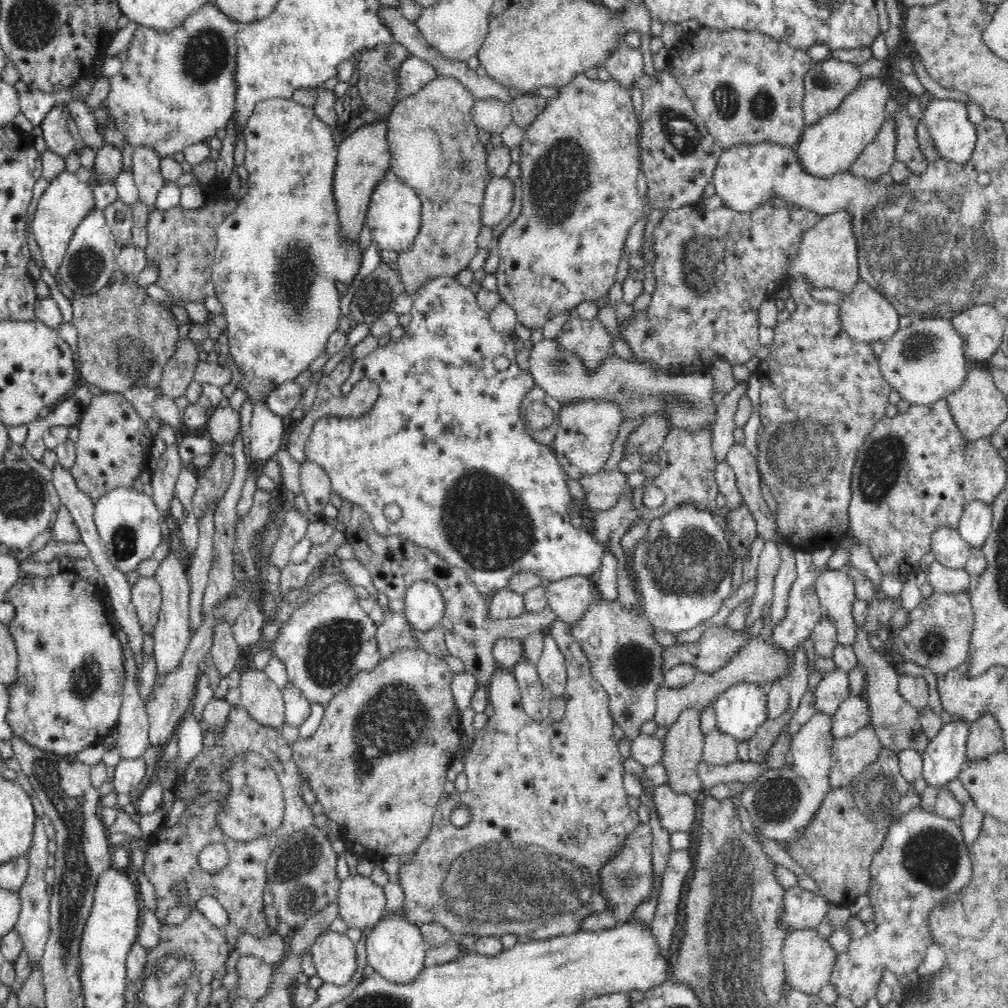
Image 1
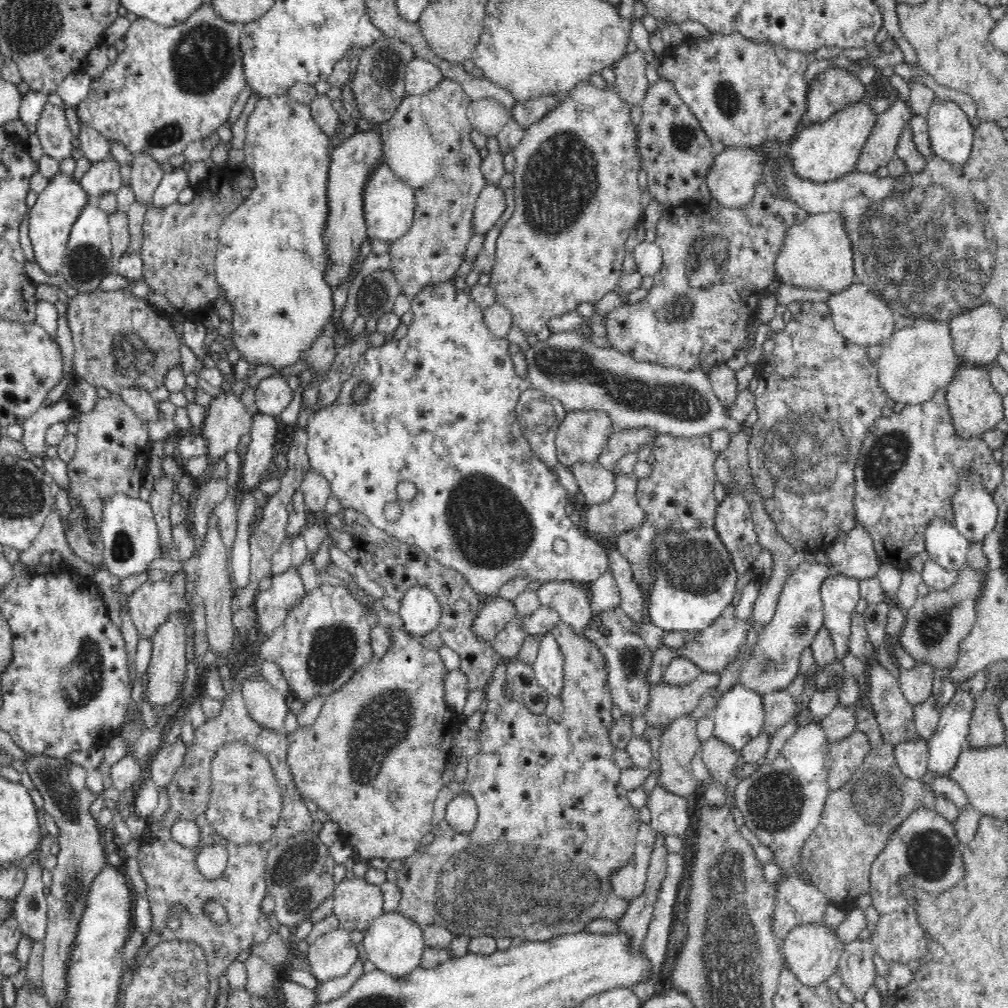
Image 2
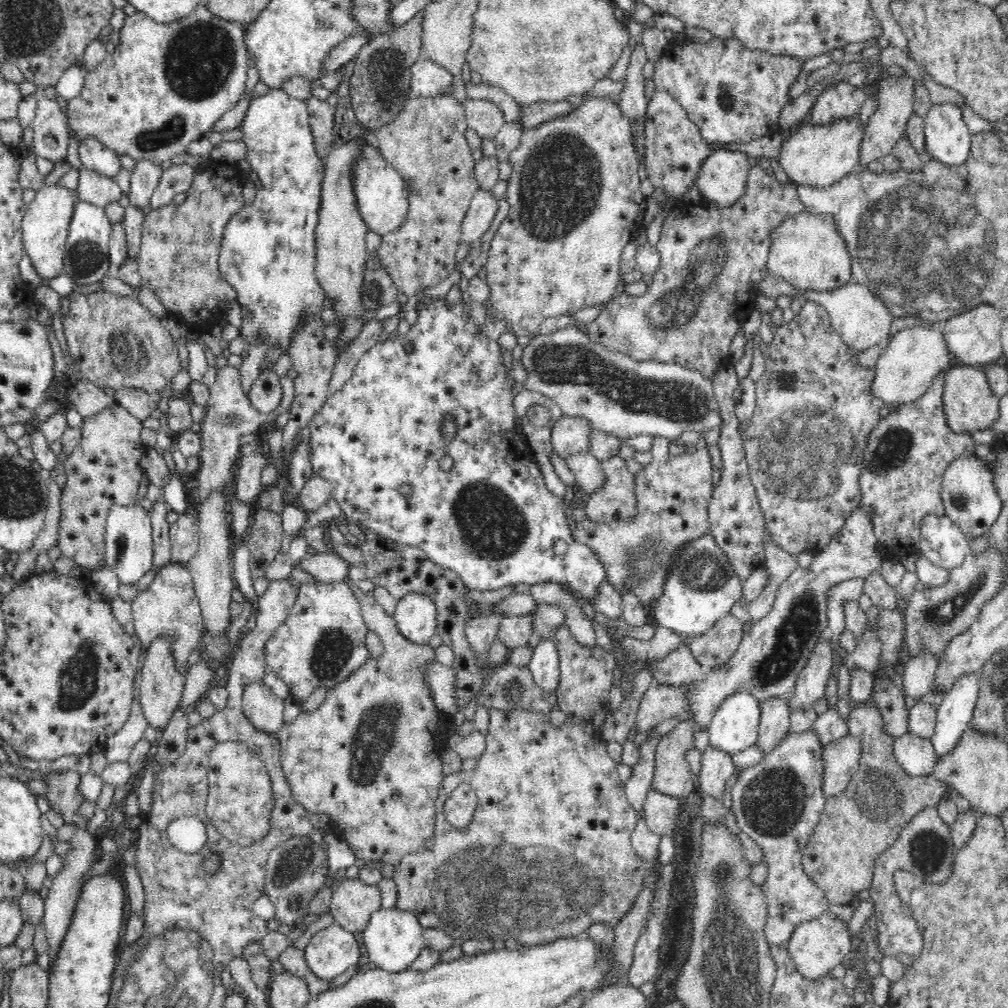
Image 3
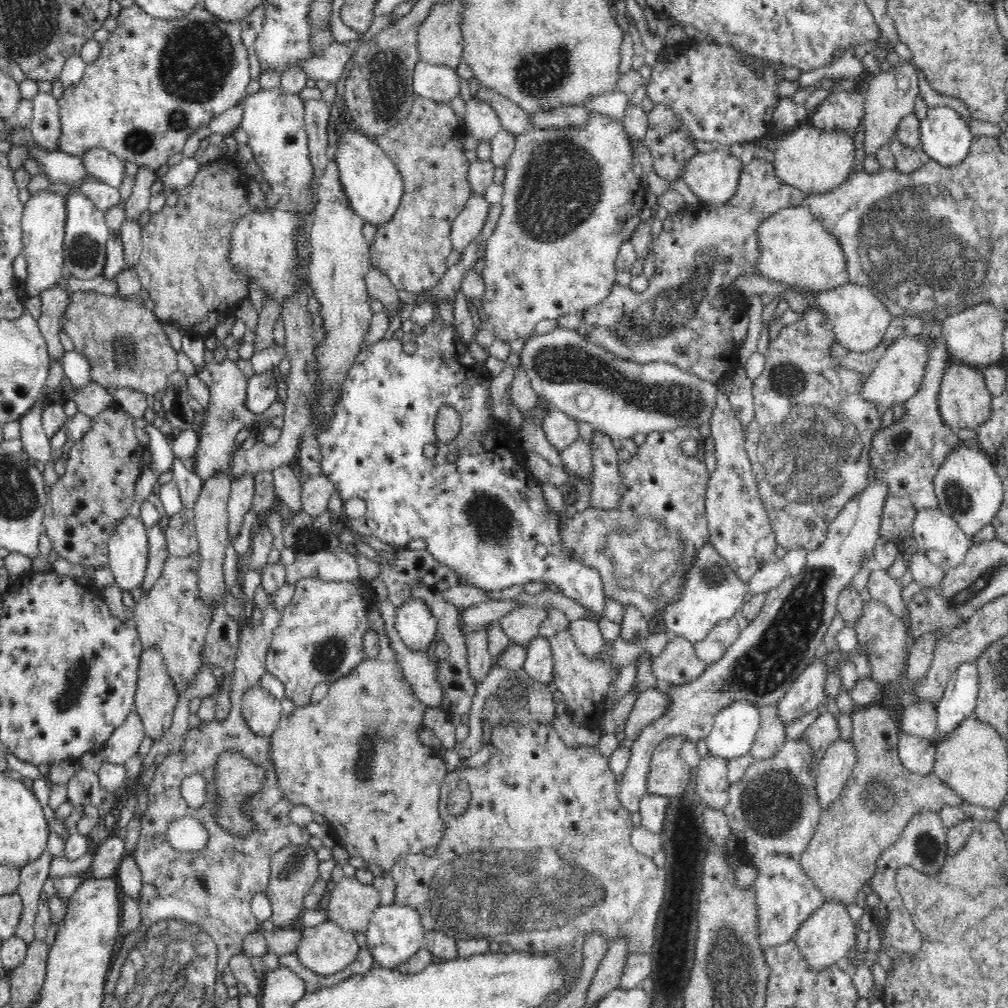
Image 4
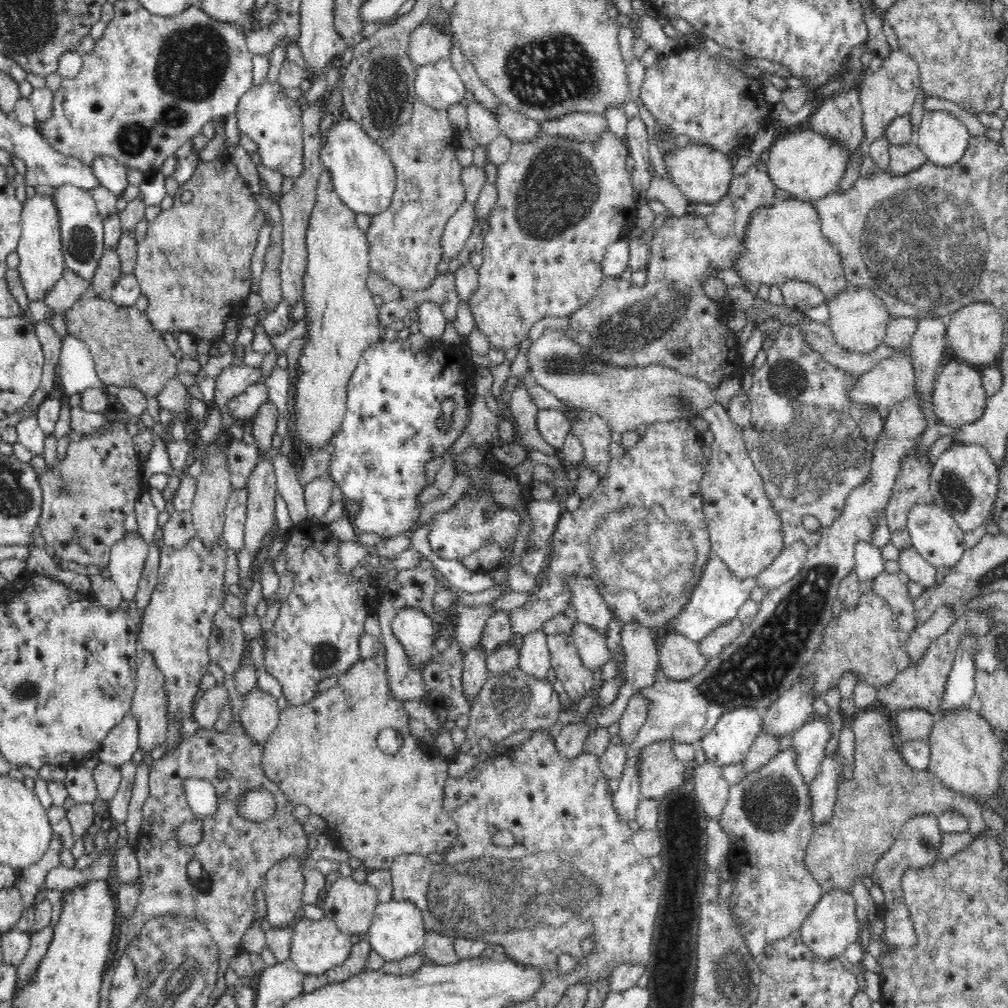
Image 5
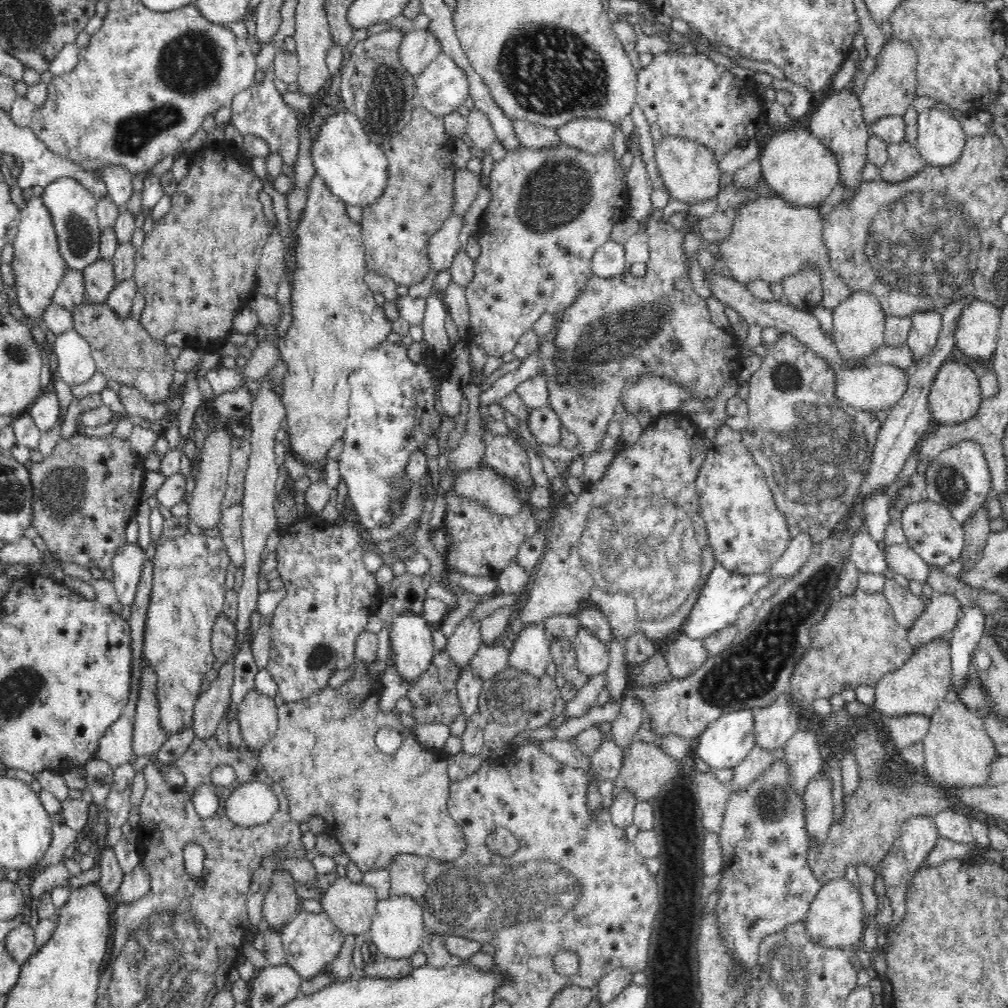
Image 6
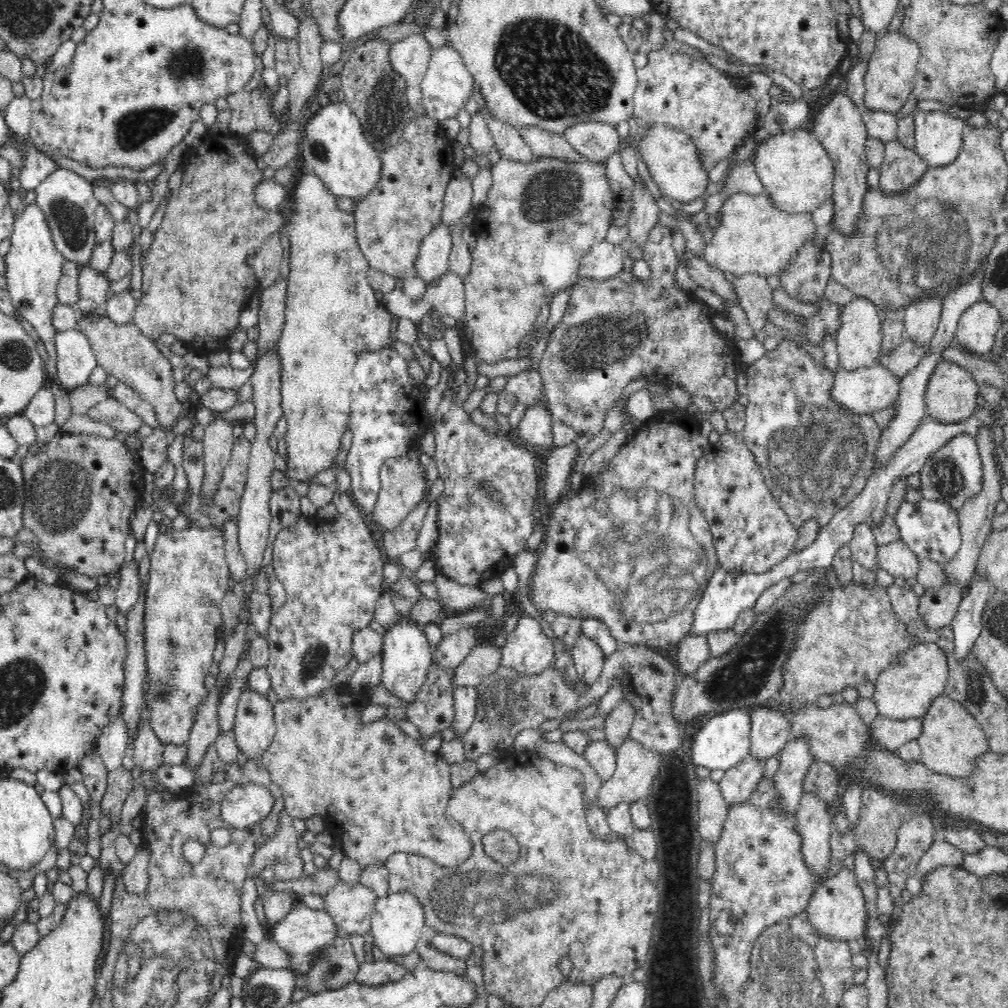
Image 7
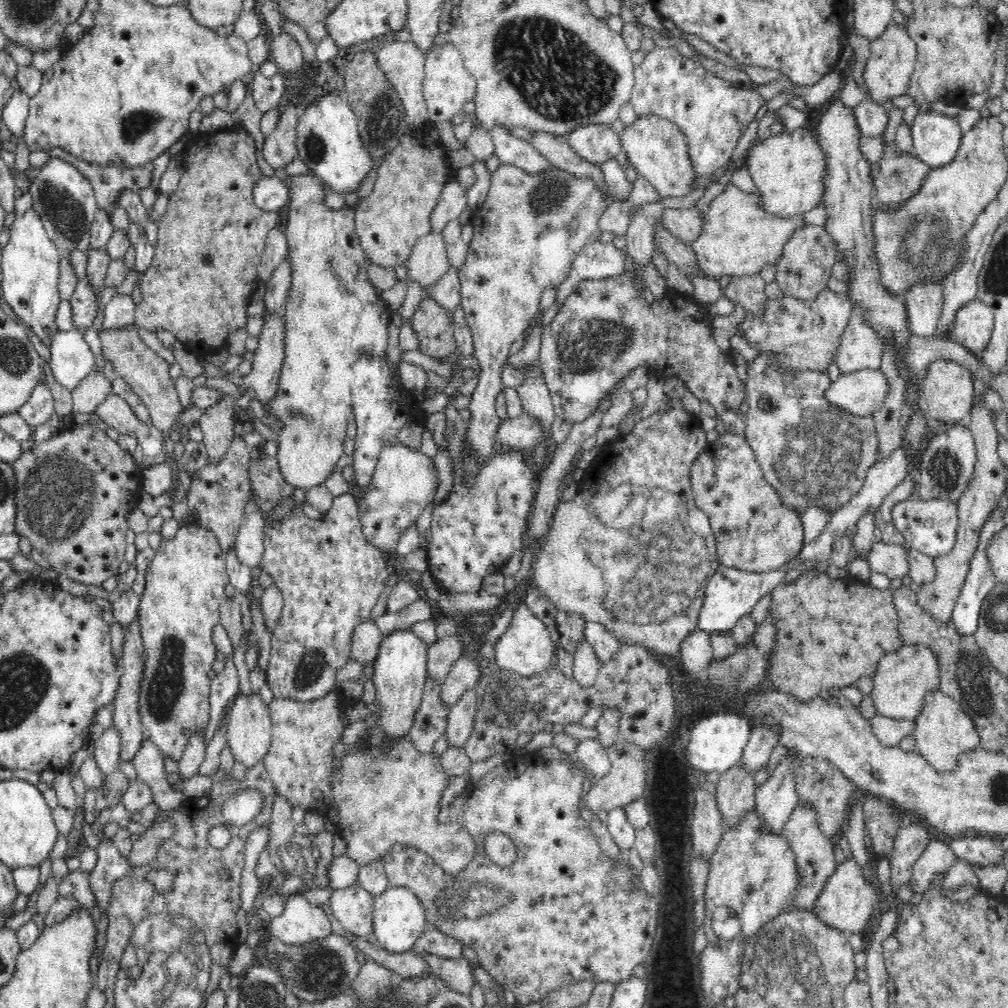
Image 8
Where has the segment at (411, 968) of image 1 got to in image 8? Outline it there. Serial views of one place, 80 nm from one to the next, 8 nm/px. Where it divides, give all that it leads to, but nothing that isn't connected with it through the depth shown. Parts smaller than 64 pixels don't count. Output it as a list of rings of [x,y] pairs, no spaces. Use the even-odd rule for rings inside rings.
[[[389,886],[384,893],[375,896],[373,916],[376,943],[388,952],[401,954],[413,951],[414,944],[425,934],[427,918],[423,905],[407,887]]]

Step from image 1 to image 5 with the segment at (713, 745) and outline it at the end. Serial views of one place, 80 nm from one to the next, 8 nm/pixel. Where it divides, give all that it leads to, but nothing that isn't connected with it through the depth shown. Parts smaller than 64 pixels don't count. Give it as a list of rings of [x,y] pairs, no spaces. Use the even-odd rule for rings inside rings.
[[[706,760],[694,769],[693,778],[693,791],[706,818],[719,822],[730,790],[728,781],[722,775],[722,767]]]

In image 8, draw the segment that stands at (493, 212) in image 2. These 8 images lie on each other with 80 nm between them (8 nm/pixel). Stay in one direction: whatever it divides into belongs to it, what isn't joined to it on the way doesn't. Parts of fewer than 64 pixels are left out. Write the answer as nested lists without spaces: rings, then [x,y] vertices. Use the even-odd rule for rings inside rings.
[[[431,231],[421,236],[412,246],[406,266],[400,271],[400,279],[406,286],[415,280],[425,294],[425,290],[450,269],[447,254],[441,231]]]

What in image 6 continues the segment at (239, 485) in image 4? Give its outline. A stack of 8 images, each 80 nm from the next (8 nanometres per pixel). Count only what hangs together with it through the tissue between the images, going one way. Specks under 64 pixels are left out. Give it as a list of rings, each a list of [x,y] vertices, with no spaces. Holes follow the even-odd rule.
[[[238,502],[232,508],[222,511],[222,518],[217,524],[233,570],[243,566],[245,561],[245,551],[240,530],[241,509],[242,505]]]

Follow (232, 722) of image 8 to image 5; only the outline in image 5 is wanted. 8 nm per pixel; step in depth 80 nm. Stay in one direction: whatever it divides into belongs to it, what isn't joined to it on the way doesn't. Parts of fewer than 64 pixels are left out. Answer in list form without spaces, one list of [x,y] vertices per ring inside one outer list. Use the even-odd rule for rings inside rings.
[[[255,687],[243,696],[239,718],[242,718],[241,725],[248,738],[263,744],[275,731],[280,712],[276,698]]]

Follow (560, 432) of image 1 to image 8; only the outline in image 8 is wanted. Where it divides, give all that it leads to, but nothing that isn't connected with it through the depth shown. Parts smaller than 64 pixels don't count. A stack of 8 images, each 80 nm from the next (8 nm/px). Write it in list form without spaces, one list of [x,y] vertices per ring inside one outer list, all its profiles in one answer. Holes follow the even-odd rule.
[[[522,414],[517,418],[502,420],[494,436],[495,447],[502,451],[523,451],[529,448],[540,434],[540,423]]]

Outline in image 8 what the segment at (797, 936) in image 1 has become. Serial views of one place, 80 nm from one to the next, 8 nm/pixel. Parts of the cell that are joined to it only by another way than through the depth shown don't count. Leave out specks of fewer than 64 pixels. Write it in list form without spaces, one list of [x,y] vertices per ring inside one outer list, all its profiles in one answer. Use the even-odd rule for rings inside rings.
[[[844,858],[824,886],[823,894],[820,895],[819,902],[812,912],[823,918],[828,926],[832,926],[832,929],[840,930],[840,933],[862,934],[868,921],[883,910],[881,896],[878,896],[874,886],[864,882],[864,878],[866,878],[864,868],[858,861]]]

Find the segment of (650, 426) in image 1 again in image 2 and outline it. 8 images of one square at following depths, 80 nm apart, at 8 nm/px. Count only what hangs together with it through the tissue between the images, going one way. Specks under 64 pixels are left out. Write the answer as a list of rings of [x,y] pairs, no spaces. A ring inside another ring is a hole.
[[[640,428],[638,430],[624,430],[612,432],[609,437],[606,449],[600,454],[599,464],[614,469],[616,462],[630,452],[638,452],[642,444],[648,444],[653,448],[653,444],[658,436],[657,432]]]

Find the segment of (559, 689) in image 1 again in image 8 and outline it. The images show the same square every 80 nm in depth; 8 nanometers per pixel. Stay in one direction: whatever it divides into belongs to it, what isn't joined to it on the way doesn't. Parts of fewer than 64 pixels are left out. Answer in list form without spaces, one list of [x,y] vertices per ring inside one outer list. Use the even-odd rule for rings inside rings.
[[[524,603],[513,612],[507,631],[490,647],[499,670],[512,671],[522,678],[532,678],[546,672],[551,665],[555,649],[544,622],[540,621]]]

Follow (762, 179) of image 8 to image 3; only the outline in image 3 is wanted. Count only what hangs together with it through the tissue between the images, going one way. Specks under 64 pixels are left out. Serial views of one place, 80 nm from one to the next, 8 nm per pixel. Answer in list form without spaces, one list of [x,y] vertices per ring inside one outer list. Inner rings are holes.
[[[859,115],[855,118],[836,119],[825,125],[801,124],[786,135],[780,146],[778,162],[789,182],[795,185],[830,187],[850,174],[859,162],[864,126]]]

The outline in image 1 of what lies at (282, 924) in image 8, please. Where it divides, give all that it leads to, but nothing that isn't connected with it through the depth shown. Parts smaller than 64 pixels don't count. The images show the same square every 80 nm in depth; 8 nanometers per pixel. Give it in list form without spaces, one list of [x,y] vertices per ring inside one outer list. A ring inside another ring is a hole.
[[[326,931],[311,947],[311,954],[323,982],[344,986],[356,972],[356,946],[346,933]]]

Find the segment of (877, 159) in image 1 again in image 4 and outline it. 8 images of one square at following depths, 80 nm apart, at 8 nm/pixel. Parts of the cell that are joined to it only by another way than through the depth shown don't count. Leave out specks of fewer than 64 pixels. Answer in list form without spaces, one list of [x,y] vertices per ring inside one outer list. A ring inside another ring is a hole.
[[[900,60],[900,66],[888,72],[880,72],[867,80],[864,94],[864,152],[865,156],[875,155],[882,146],[894,139],[898,122],[914,112],[916,97],[919,95],[917,70],[914,64]]]

